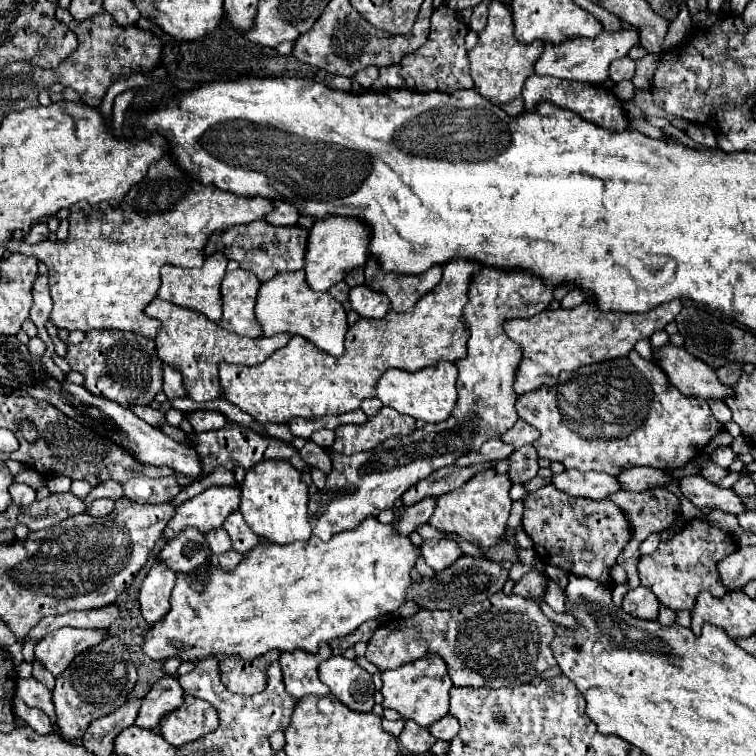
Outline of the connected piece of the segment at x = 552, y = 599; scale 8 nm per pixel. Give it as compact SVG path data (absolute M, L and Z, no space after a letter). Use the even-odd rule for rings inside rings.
M549 577L544 600L552 609L555 609L557 613L563 613L563 609L565 609L565 595L563 595L563 589Z

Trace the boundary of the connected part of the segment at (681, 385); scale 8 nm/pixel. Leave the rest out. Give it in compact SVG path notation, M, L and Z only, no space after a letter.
M667 343L659 349L653 349L653 359L663 369L669 383L683 395L701 399L725 399L727 393L731 393L731 387L719 383L715 371L707 363L699 361L699 357L691 357L685 347Z

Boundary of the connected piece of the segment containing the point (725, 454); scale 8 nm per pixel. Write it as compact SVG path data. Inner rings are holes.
M717 447L717 449L711 453L711 461L717 463L719 467L723 467L723 469L727 469L727 467L733 463L733 459L735 459L735 455L733 455L731 447Z

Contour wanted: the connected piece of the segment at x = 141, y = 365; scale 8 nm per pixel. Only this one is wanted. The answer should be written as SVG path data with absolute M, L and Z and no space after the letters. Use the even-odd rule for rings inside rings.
M115 329L87 333L83 343L69 347L65 361L85 377L85 387L91 389L91 393L121 401L123 407L129 407L129 403L147 405L163 387L163 363L155 357L155 343L137 333L119 333Z

